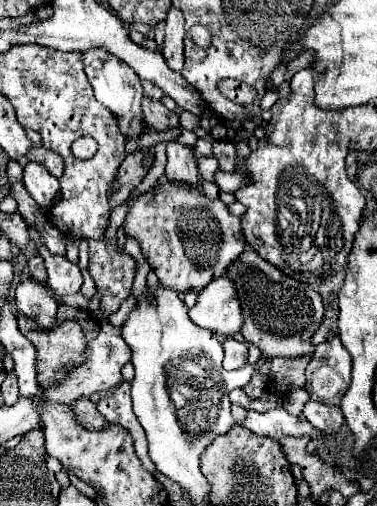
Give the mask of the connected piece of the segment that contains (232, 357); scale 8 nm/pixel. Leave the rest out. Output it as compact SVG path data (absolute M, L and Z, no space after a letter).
M227 337L223 341L223 349L225 349L225 359L223 359L223 367L227 371L231 369L241 369L247 363L247 345L239 339Z

